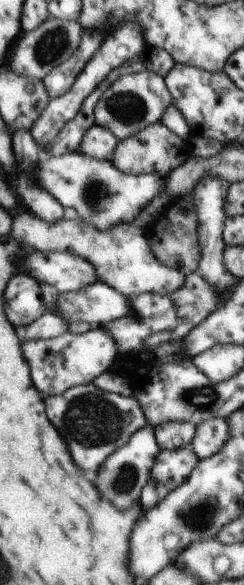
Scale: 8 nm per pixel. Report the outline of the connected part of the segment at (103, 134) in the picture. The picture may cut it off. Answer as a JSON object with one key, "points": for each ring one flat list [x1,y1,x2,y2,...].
{"points":[[96,124,85,132,81,152,100,160,113,161,119,145,120,140,110,129]]}

